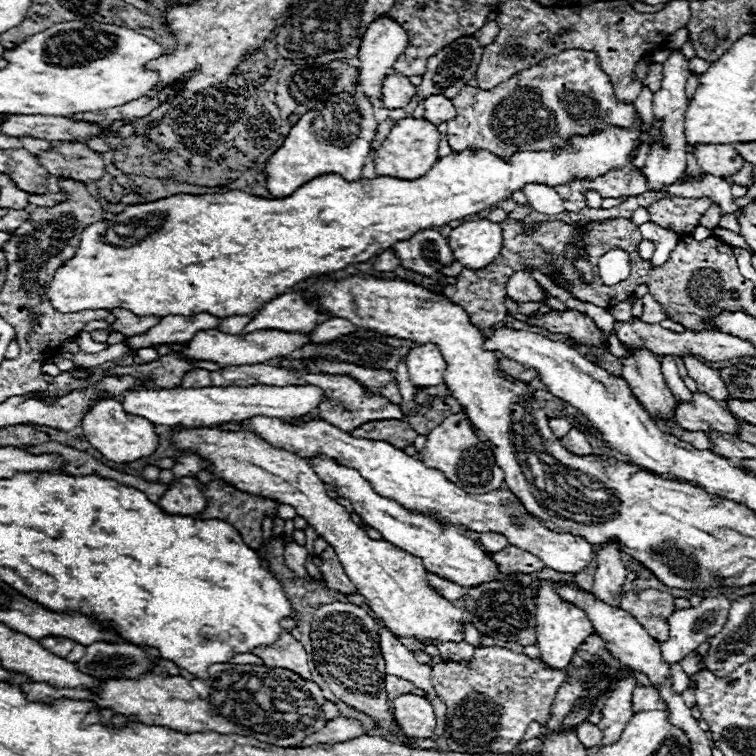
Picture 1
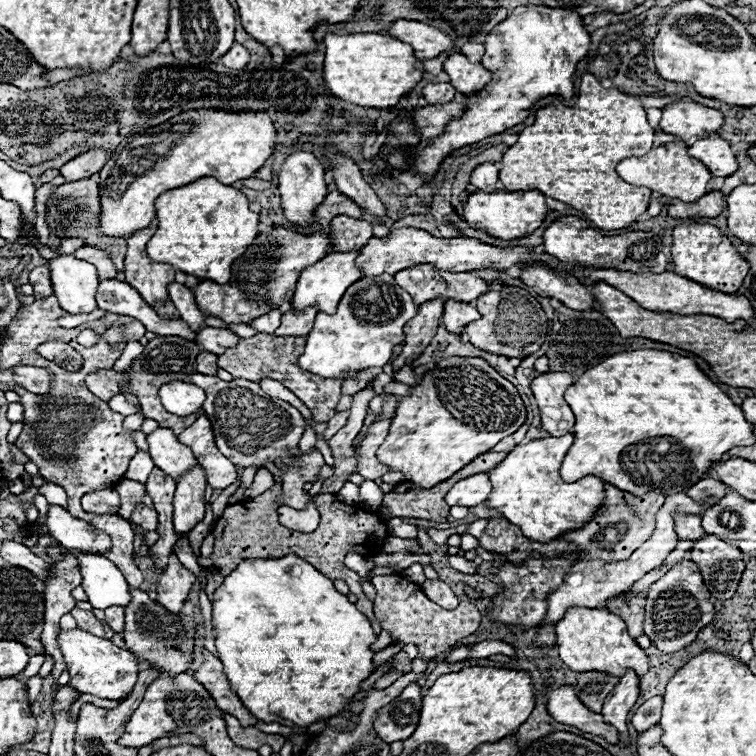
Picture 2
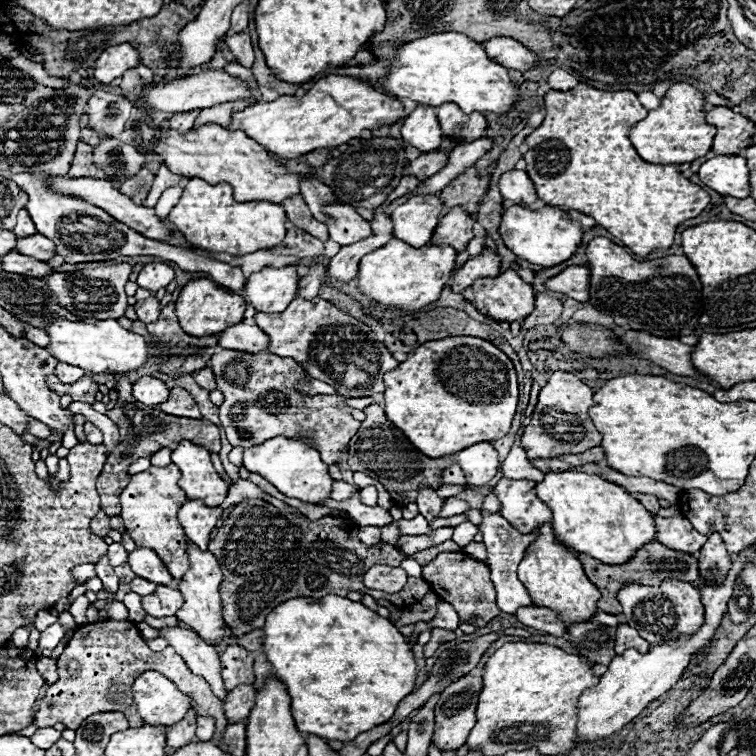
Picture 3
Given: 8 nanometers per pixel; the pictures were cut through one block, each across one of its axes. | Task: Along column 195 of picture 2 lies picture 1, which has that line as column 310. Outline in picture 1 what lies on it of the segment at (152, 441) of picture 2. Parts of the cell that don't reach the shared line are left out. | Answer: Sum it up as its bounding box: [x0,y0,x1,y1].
[308,454,500,588]

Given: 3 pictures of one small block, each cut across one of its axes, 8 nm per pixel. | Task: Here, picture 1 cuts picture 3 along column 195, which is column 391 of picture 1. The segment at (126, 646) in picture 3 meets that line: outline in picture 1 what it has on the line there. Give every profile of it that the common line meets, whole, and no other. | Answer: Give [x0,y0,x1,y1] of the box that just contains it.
[386,674,416,700]

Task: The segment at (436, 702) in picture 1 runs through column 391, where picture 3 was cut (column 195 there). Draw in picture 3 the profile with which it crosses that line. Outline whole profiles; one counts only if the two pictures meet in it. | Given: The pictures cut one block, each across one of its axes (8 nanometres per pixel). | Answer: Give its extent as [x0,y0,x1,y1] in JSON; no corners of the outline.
[158,626,228,700]

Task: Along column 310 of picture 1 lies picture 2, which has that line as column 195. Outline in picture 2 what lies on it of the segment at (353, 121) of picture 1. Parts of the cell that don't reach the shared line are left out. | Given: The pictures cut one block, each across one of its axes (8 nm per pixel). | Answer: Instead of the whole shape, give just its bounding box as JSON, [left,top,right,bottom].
[100,108,276,236]

